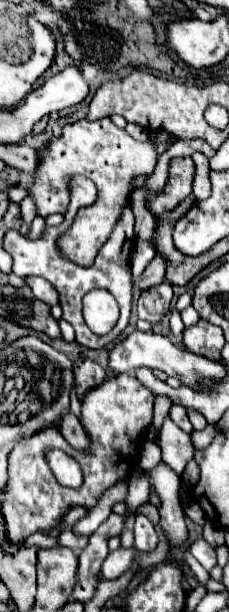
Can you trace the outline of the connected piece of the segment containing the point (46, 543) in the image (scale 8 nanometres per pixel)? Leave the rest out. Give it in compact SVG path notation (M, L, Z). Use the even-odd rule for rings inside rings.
M37 532L29 536L25 540L25 542L22 543L23 547L32 547L34 545L40 549L48 549L56 547L58 546L58 538L53 538L51 536L42 534L41 532Z

